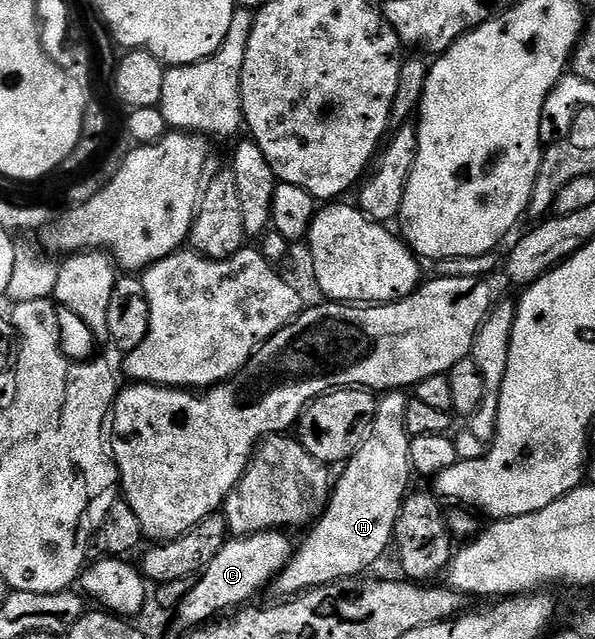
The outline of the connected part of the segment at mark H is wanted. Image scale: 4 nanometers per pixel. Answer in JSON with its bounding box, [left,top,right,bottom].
[274,392,414,596]

